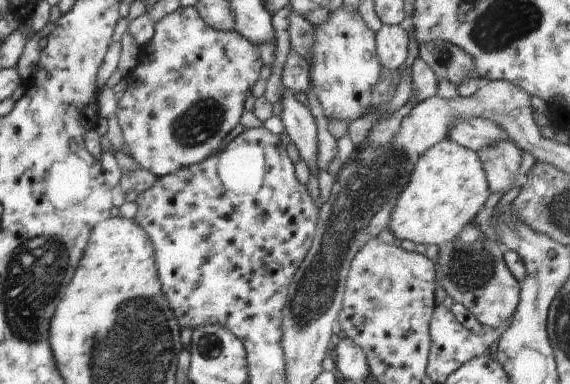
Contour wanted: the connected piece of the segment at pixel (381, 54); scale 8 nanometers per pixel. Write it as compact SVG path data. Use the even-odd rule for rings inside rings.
M382 25L375 32L377 57L382 67L394 73L408 58L408 35L400 25Z

